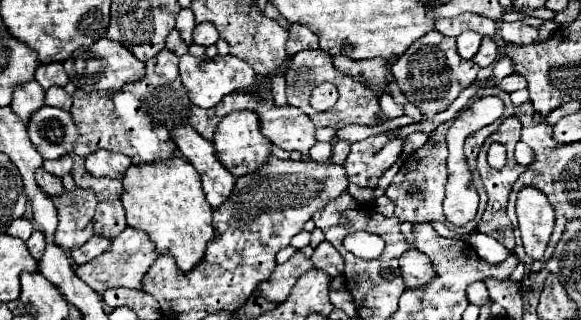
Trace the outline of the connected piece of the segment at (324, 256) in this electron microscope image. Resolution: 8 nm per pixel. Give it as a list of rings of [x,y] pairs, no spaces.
[[[322,241],[316,249],[314,249],[314,255],[310,257],[310,261],[318,267],[322,267],[322,271],[326,271],[328,275],[336,277],[336,275],[342,275],[344,271],[344,259],[342,255],[328,243],[328,241]]]

